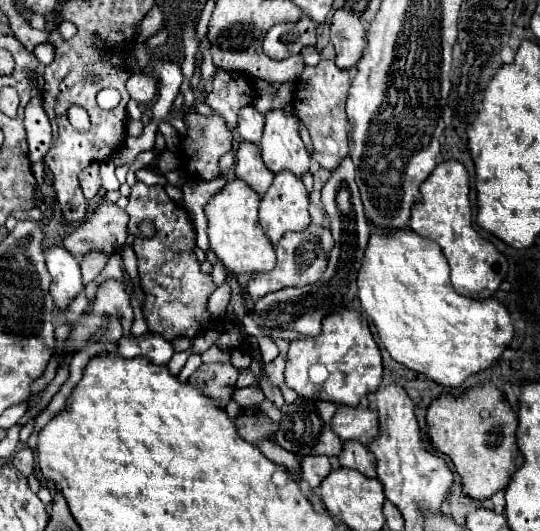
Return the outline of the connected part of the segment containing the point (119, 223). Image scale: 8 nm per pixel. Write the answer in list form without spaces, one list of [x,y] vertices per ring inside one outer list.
[[[103,203],[63,239],[63,247],[75,257],[83,257],[95,249],[111,255],[127,239],[127,221],[129,215],[123,209]]]

